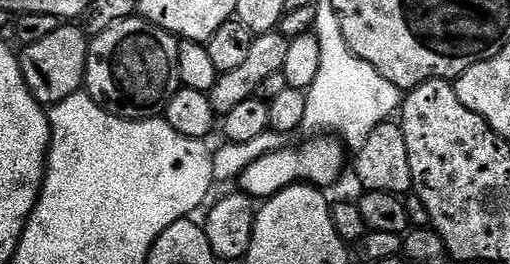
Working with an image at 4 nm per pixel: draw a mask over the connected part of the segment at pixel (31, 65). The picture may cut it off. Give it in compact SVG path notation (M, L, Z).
M63 22L57 30L53 30L53 34L41 38L41 42L33 42L22 49L19 65L33 98L37 98L39 104L59 104L84 87L87 79L88 47L89 37L82 27Z

